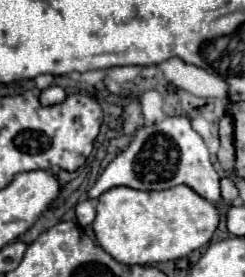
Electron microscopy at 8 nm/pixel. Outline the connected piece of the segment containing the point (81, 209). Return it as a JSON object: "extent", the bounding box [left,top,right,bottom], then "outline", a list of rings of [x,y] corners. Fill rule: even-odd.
{"extent":[76,201,96,227],"outline":[[[80,201],[78,205],[76,205],[76,219],[78,219],[78,223],[82,225],[82,227],[88,227],[92,221],[94,221],[94,217],[96,217],[96,211],[94,211],[94,205],[92,205],[92,201]]]}

